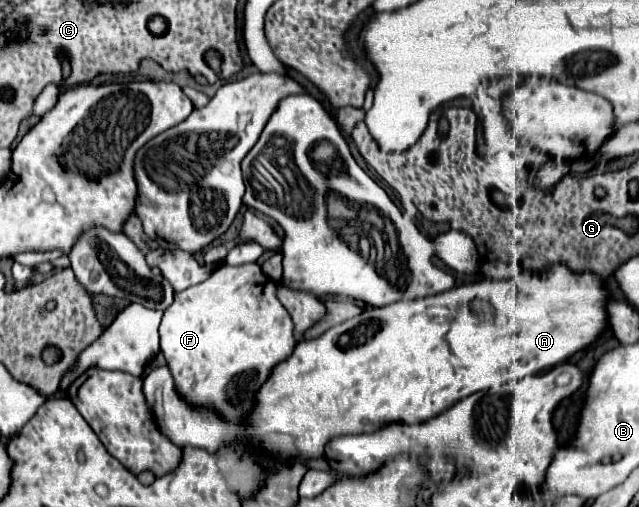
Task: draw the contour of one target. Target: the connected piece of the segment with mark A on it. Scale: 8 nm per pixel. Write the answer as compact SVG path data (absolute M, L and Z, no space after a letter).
M555 263L553 267L547 267L543 269L541 273L537 271L531 271L527 275L521 275L517 279L507 279L507 281L477 281L477 283L467 283L467 285L461 285L461 287L453 287L445 293L437 293L437 295L431 295L431 297L423 297L423 299L415 299L415 301L399 301L399 303L391 303L391 305L385 305L385 307L377 307L377 309L371 309L371 311L363 311L361 315L333 327L333 329L327 329L321 337L317 339L311 339L311 341L303 341L295 347L293 355L279 363L269 381L261 387L259 395L257 395L257 407L253 411L253 415L249 417L249 423L245 429L237 429L233 425L227 425L219 415L211 413L211 411L205 411L205 409L195 409L195 407L189 407L181 397L179 393L175 391L175 385L173 385L173 377L169 373L169 367L159 367L155 371L151 371L145 379L143 379L143 393L147 397L147 401L151 405L155 405L155 417L159 417L159 429L163 435L167 435L175 445L179 447L185 447L185 445L193 445L193 447L203 447L203 449L209 449L209 451L215 451L223 445L227 445L229 441L233 441L239 433L247 431L247 435L255 437L255 435L261 435L261 433L287 433L293 437L293 443L295 443L295 449L299 453L299 461L301 465L309 459L319 459L323 457L323 447L325 443L329 441L329 437L335 437L335 435L347 435L347 433L371 433L371 431L377 431L379 427L383 425L389 425L389 423L423 423L443 411L447 411L451 405L455 405L459 399L465 399L467 395L473 395L477 391L487 391L491 387L497 387L497 385L503 385L503 383L511 383L515 379L523 379L527 375L537 375L539 371L543 369L551 369L559 363L565 363L571 355L575 355L577 351L589 347L591 343L595 343L601 333L609 327L609 313L607 313L607 305L611 301L611 293L609 289L605 287L603 279L591 271L585 271L585 273L575 273L571 271L567 265L561 265L561 263Z

